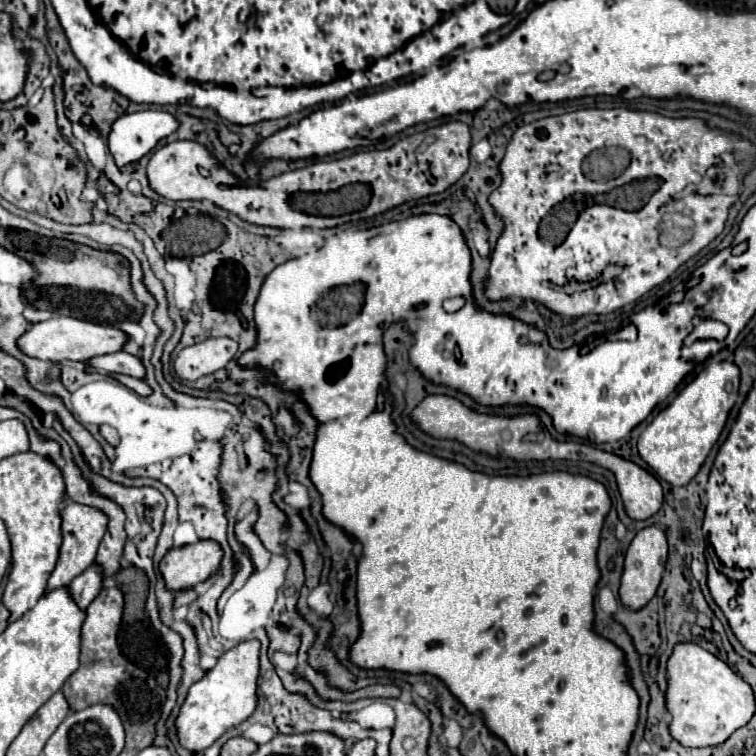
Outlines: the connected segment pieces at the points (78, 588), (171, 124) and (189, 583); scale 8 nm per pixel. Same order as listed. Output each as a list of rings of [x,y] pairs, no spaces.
[[[91,565],[87,571],[83,571],[79,577],[75,577],[75,581],[71,581],[71,585],[69,585],[71,599],[83,611],[97,597],[99,591],[101,591],[101,569],[97,565]]]
[[[145,109],[145,111],[137,111],[137,113],[131,113],[131,115],[123,115],[119,117],[113,125],[111,125],[111,133],[107,137],[107,147],[113,155],[113,161],[115,165],[123,167],[123,165],[129,165],[129,163],[135,163],[139,161],[141,157],[145,157],[147,153],[151,153],[157,143],[163,139],[163,137],[169,137],[175,129],[179,127],[177,119],[173,115],[169,115],[167,111],[159,111],[159,109]]]
[[[197,541],[167,551],[159,571],[169,591],[183,591],[209,579],[217,571],[221,557],[223,551],[215,541]]]

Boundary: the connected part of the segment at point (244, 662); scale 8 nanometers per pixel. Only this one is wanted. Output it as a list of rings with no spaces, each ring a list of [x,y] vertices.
[[[243,641],[217,659],[217,665],[205,677],[191,685],[187,699],[175,719],[181,747],[197,753],[207,749],[231,727],[243,723],[257,705],[257,675],[259,675],[259,641]]]

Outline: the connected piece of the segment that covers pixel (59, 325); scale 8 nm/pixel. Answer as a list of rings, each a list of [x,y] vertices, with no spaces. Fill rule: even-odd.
[[[55,317],[47,319],[41,323],[31,325],[19,339],[17,347],[35,359],[45,359],[45,361],[89,361],[91,357],[105,355],[105,353],[115,353],[121,351],[127,335],[111,325],[93,325],[87,321],[79,321],[73,317]]]

